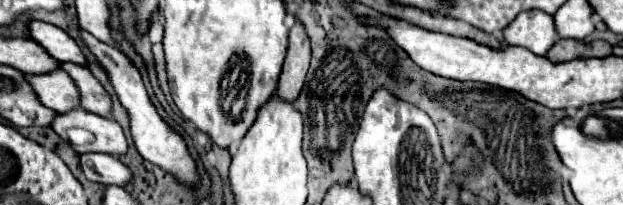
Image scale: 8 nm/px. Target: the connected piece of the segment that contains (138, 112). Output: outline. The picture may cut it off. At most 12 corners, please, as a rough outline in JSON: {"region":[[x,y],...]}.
{"region":[[80,31],[130,117],[144,159],[198,183],[184,139],[156,113],[138,69]]}

